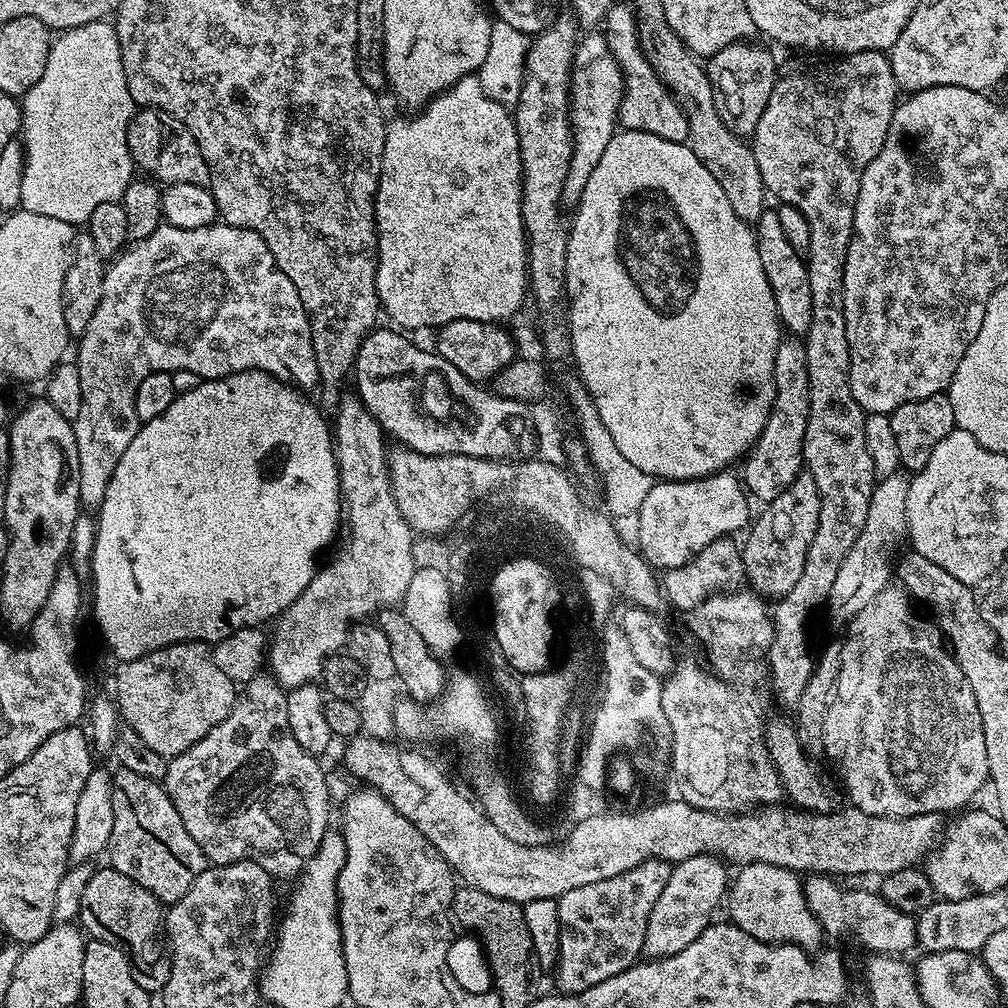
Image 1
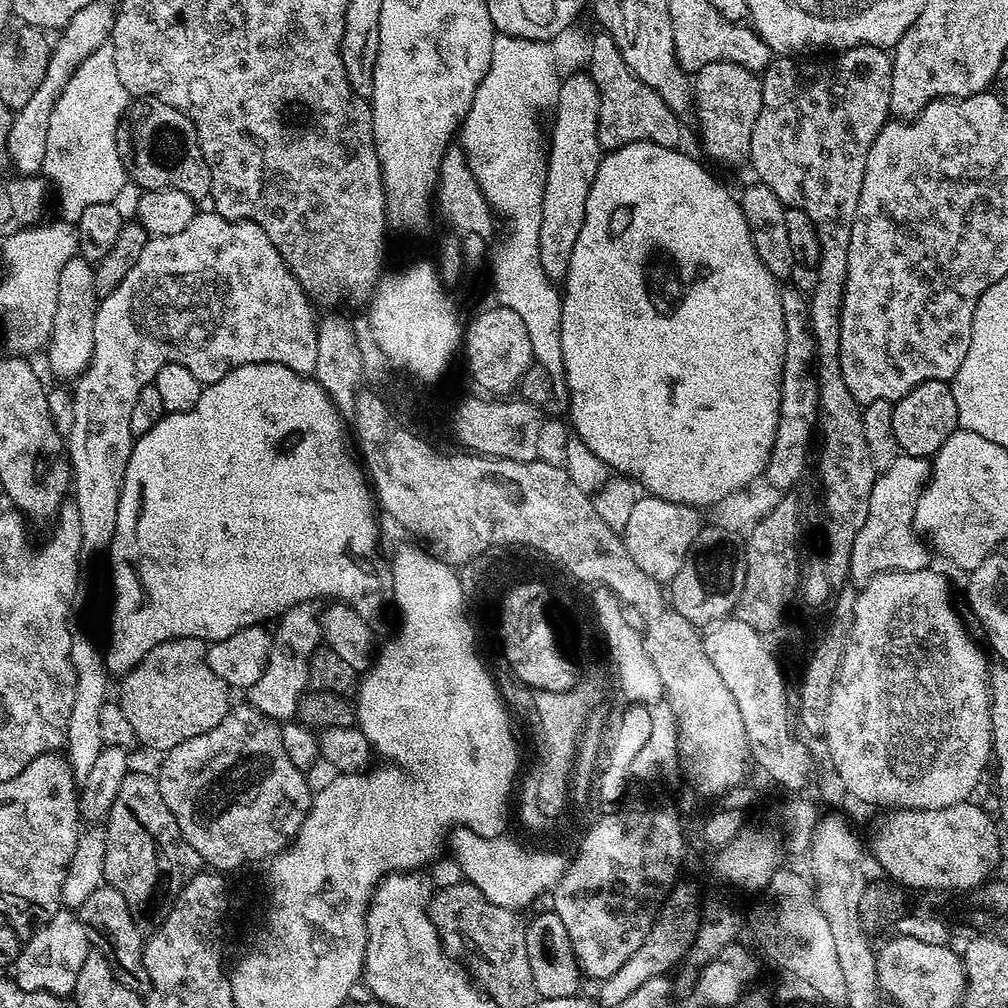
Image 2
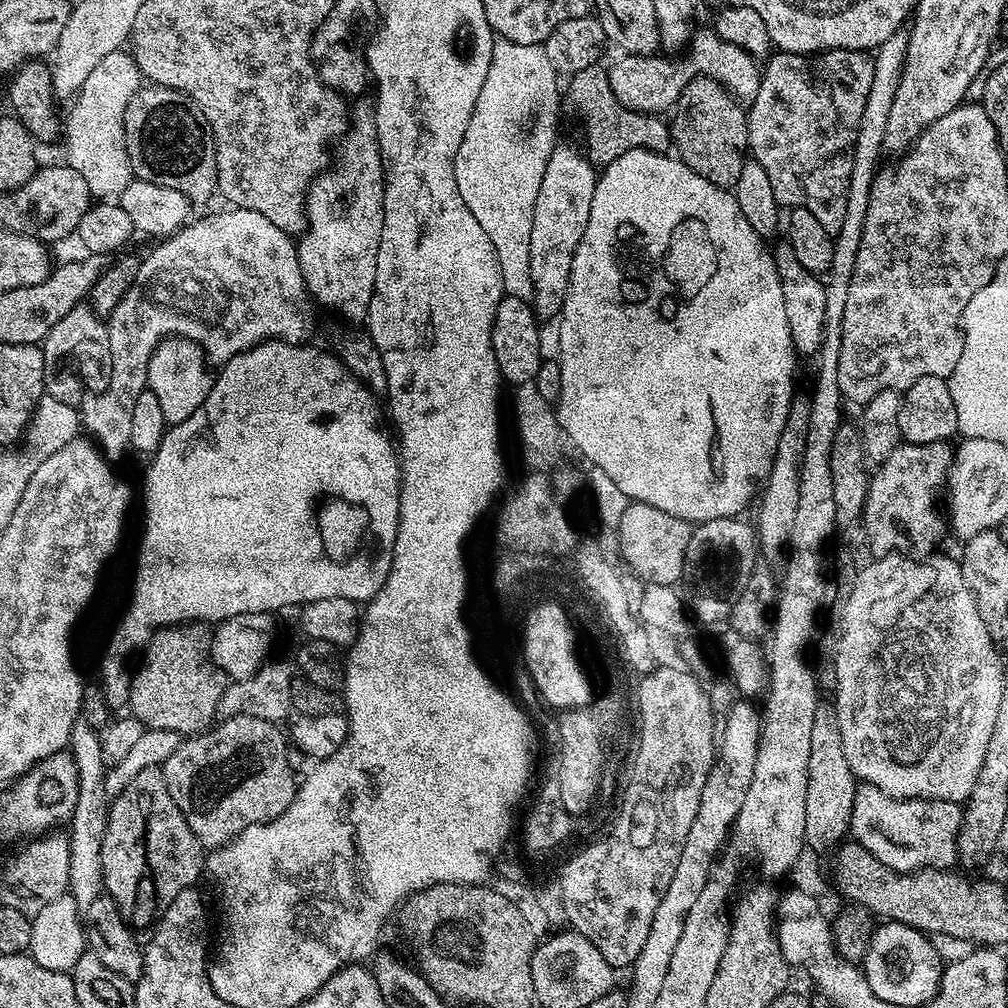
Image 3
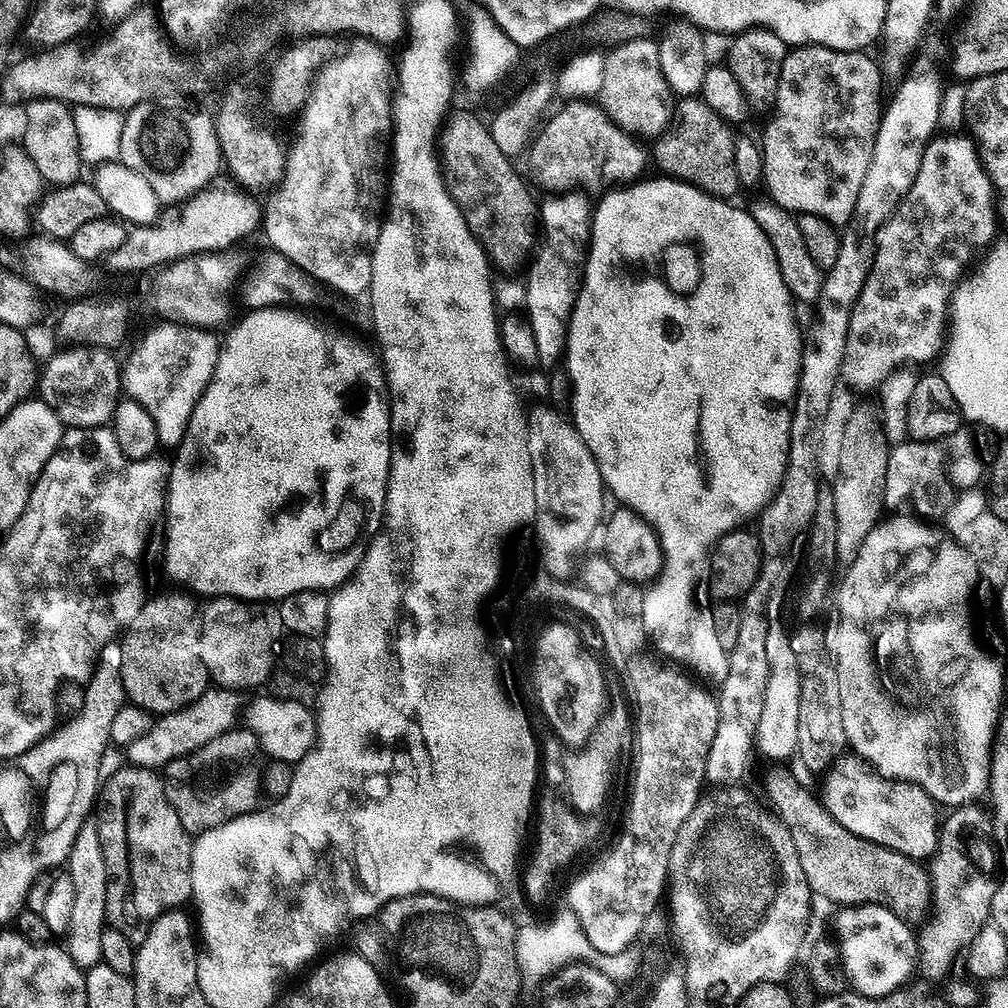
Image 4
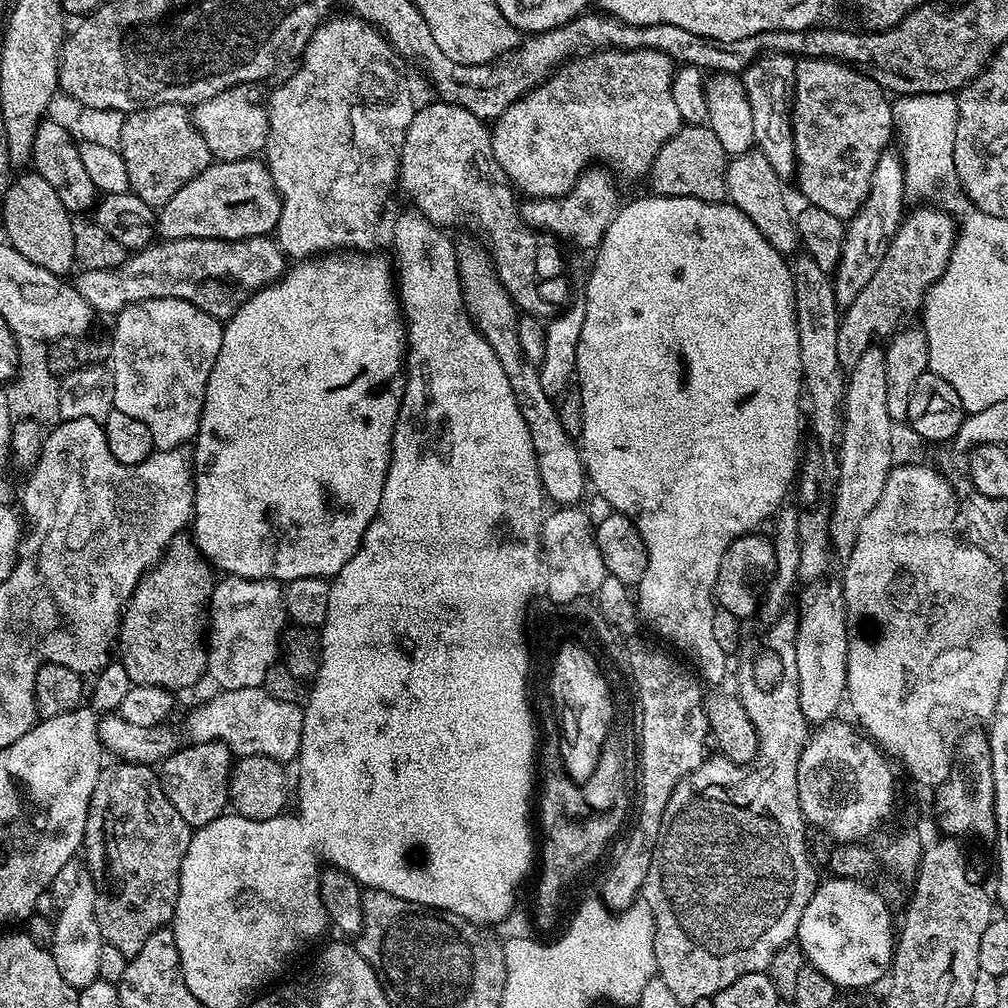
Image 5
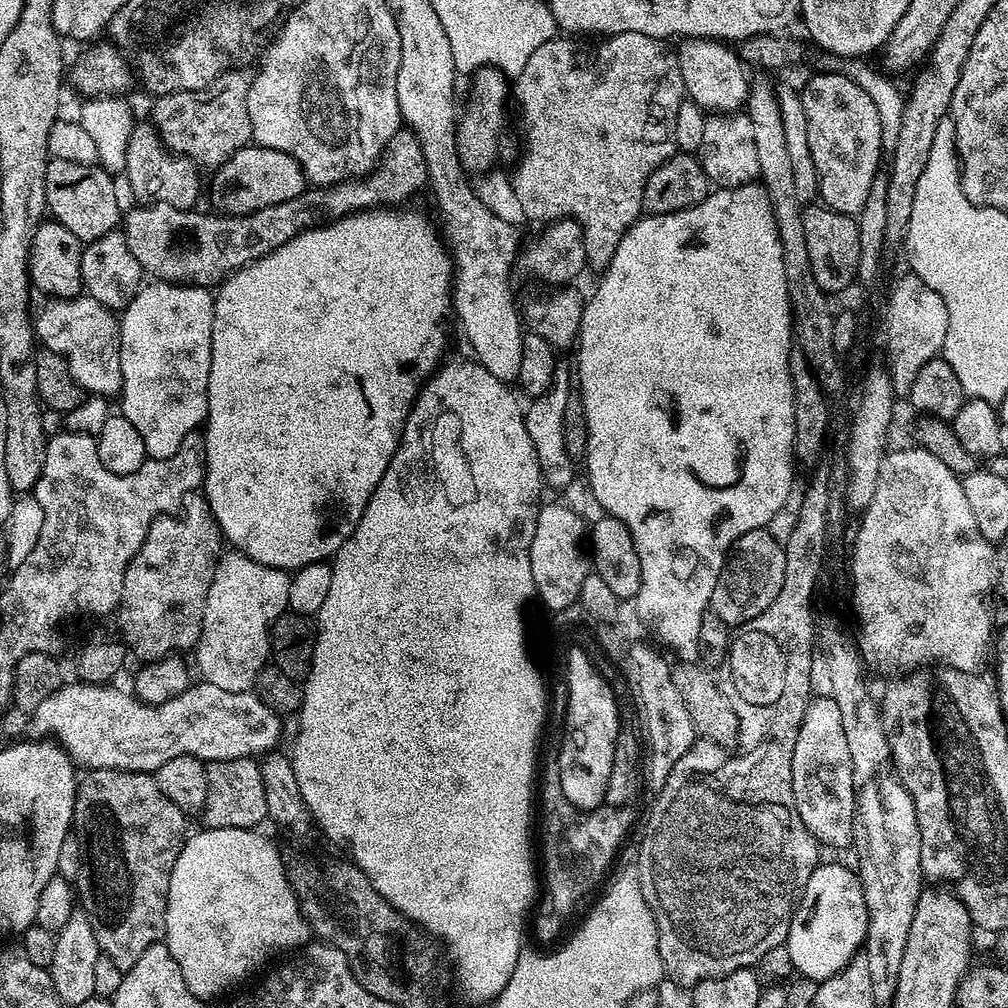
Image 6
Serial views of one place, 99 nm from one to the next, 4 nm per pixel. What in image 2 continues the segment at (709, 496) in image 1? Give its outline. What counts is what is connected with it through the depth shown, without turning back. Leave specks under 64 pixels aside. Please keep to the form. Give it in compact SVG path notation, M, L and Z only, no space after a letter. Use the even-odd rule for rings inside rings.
M644 494L634 502L630 518L622 533L628 553L646 574L661 582L670 582L680 567L689 559L696 539L700 536L702 521L699 507L690 504L675 504L660 496Z

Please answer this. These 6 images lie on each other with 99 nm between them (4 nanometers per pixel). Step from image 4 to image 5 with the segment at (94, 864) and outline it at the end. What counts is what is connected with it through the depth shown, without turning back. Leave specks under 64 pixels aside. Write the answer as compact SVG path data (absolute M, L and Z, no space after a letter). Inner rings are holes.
M87 874L77 875L76 885L59 905L58 915L54 920L56 929L50 951L62 978L66 978L66 982L70 982L70 986L77 990L90 986L90 982L100 979L98 958L102 958L102 946L105 942L100 937L98 918L94 914L95 897L96 891L92 885L92 877Z

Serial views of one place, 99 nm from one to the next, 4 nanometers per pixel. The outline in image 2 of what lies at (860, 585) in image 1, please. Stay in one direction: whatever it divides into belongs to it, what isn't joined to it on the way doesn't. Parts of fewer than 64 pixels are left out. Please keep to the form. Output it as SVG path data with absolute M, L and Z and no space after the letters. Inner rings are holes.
M897 454L894 462L884 472L877 475L874 490L870 490L870 514L866 514L866 522L862 525L854 540L853 552L850 554L849 573L851 579L867 582L883 572L909 572L929 567L927 543L914 531L913 520L919 496L932 478L932 465L922 456L905 456Z

